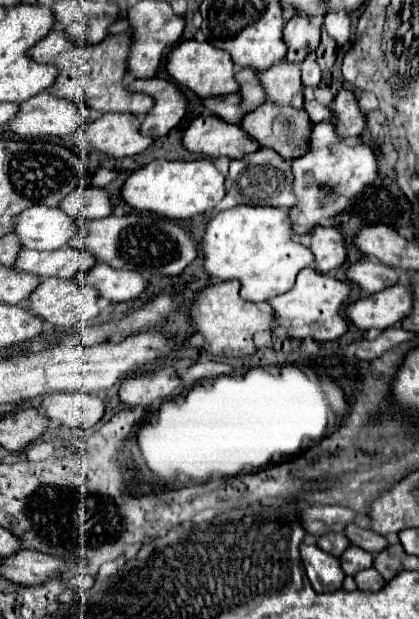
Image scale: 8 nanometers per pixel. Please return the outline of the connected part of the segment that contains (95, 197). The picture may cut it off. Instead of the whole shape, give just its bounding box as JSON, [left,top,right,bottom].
[60,188,112,220]

